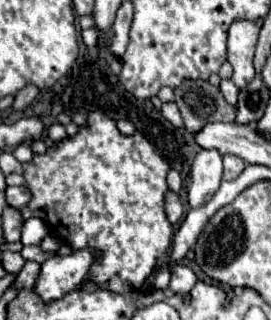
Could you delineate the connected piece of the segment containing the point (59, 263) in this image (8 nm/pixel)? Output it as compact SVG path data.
M82 249L70 255L54 255L46 259L40 265L34 293L42 299L42 303L52 303L76 289L82 281L86 281L92 255L94 253L90 249Z

